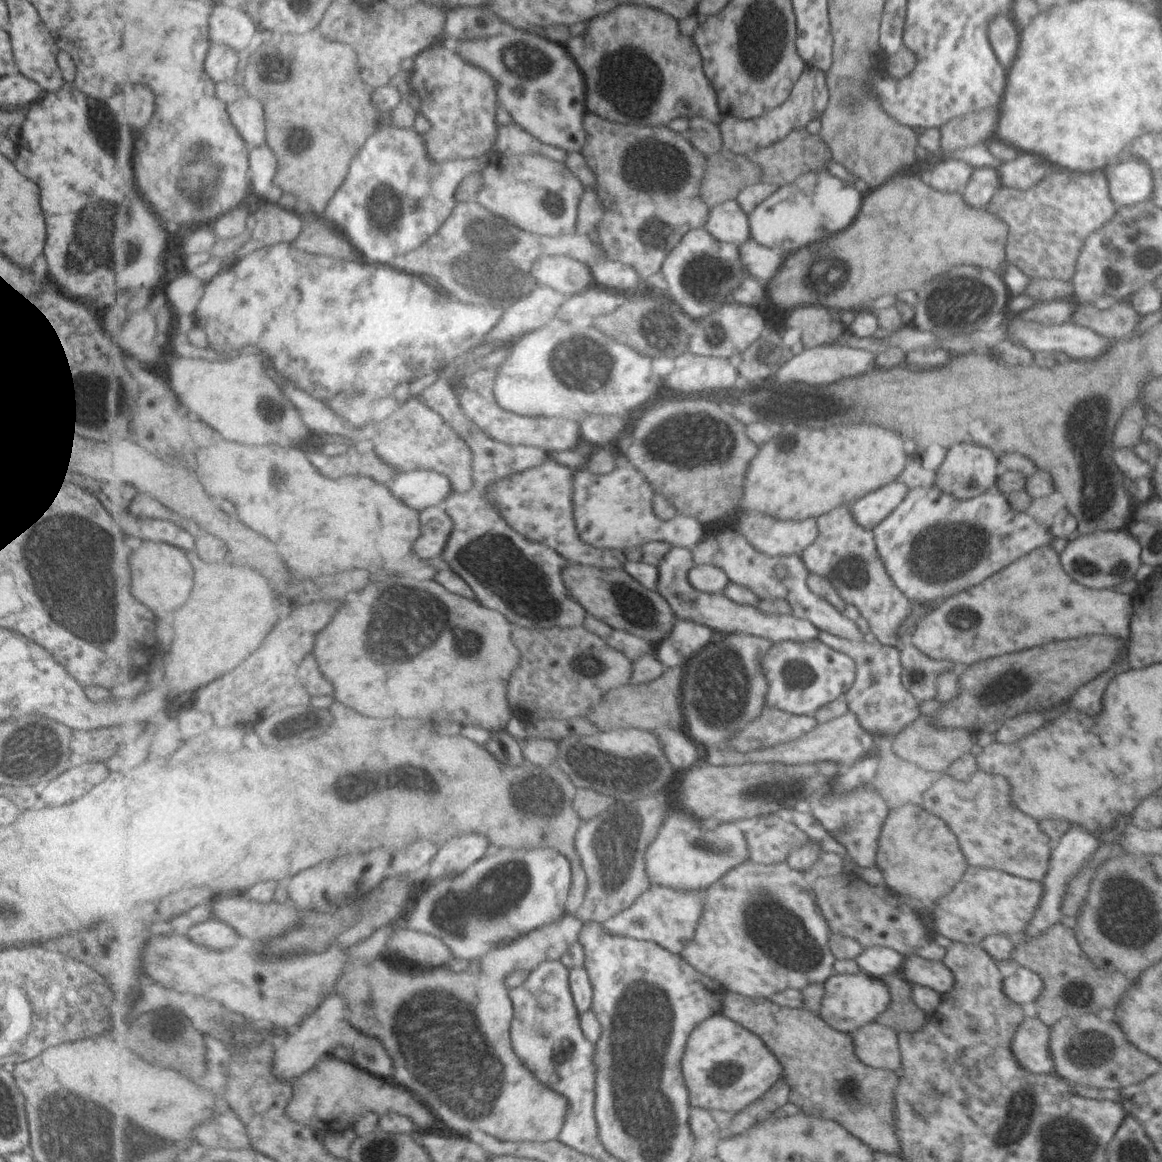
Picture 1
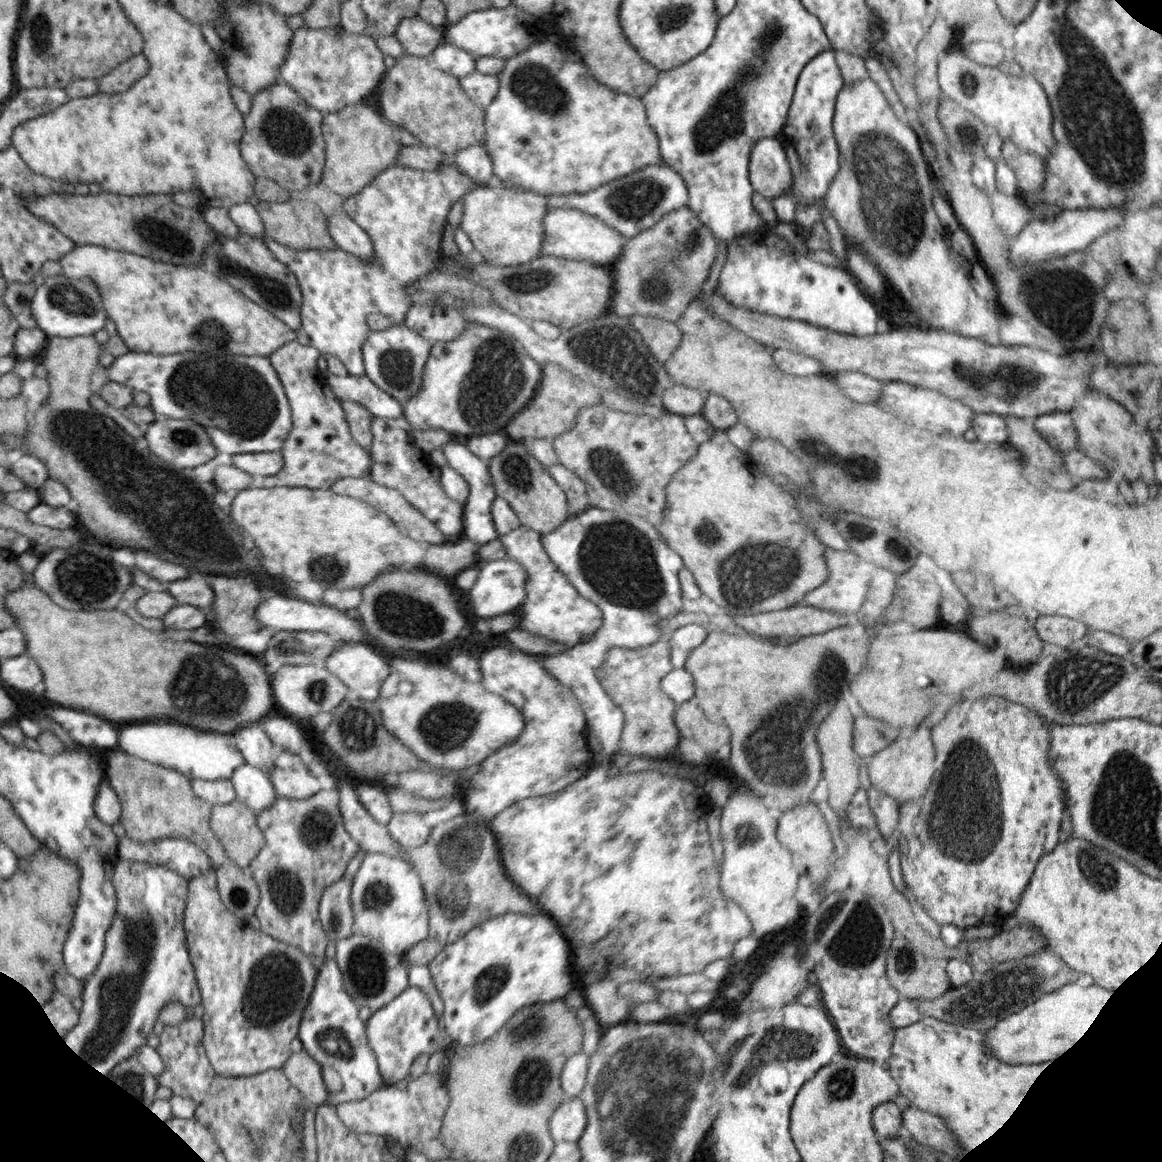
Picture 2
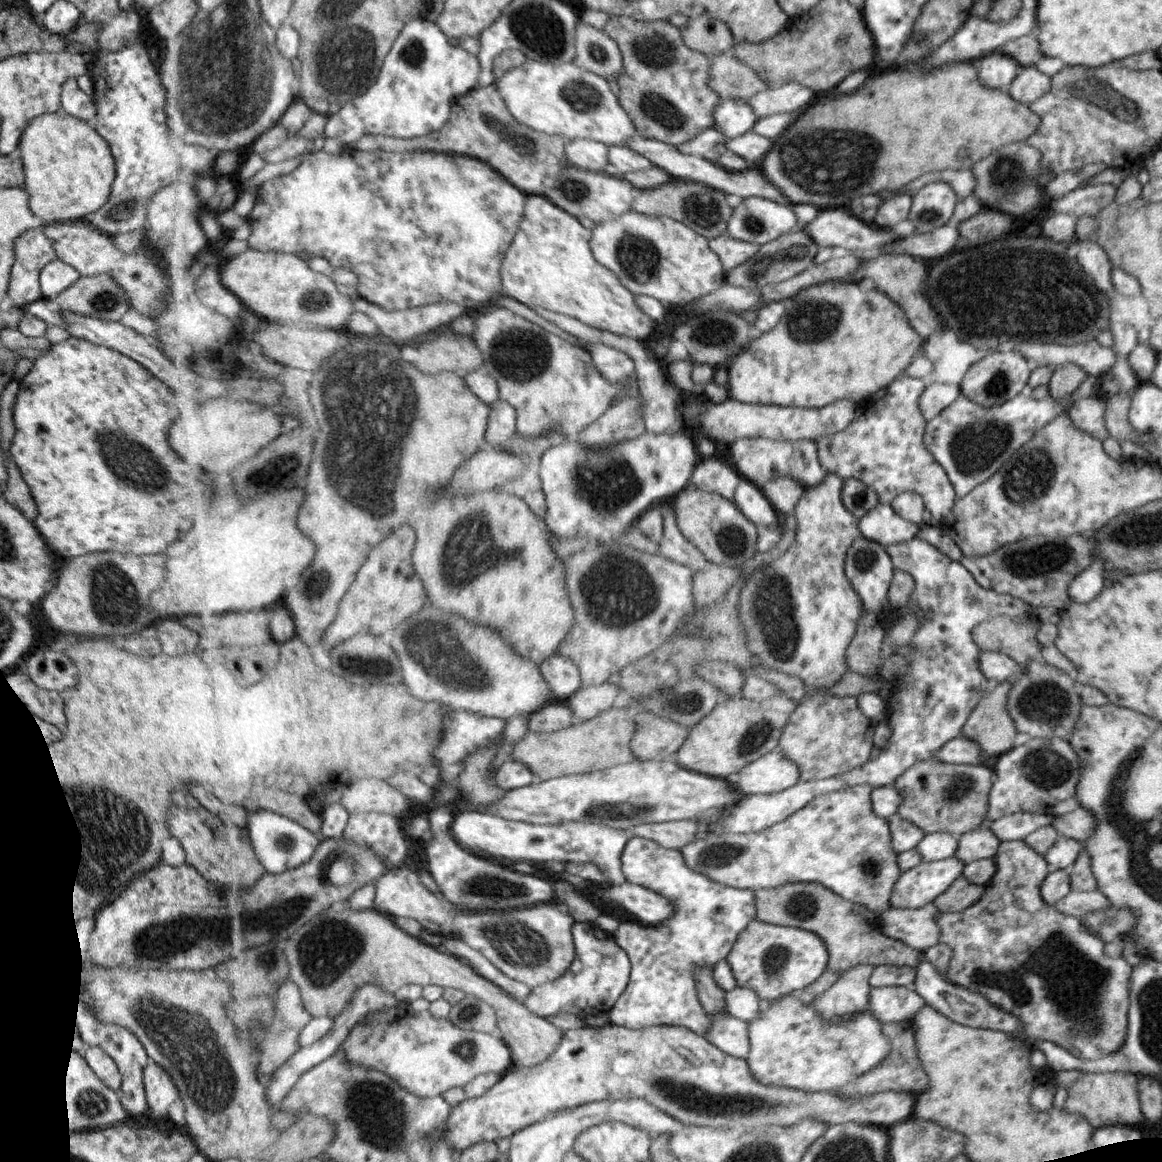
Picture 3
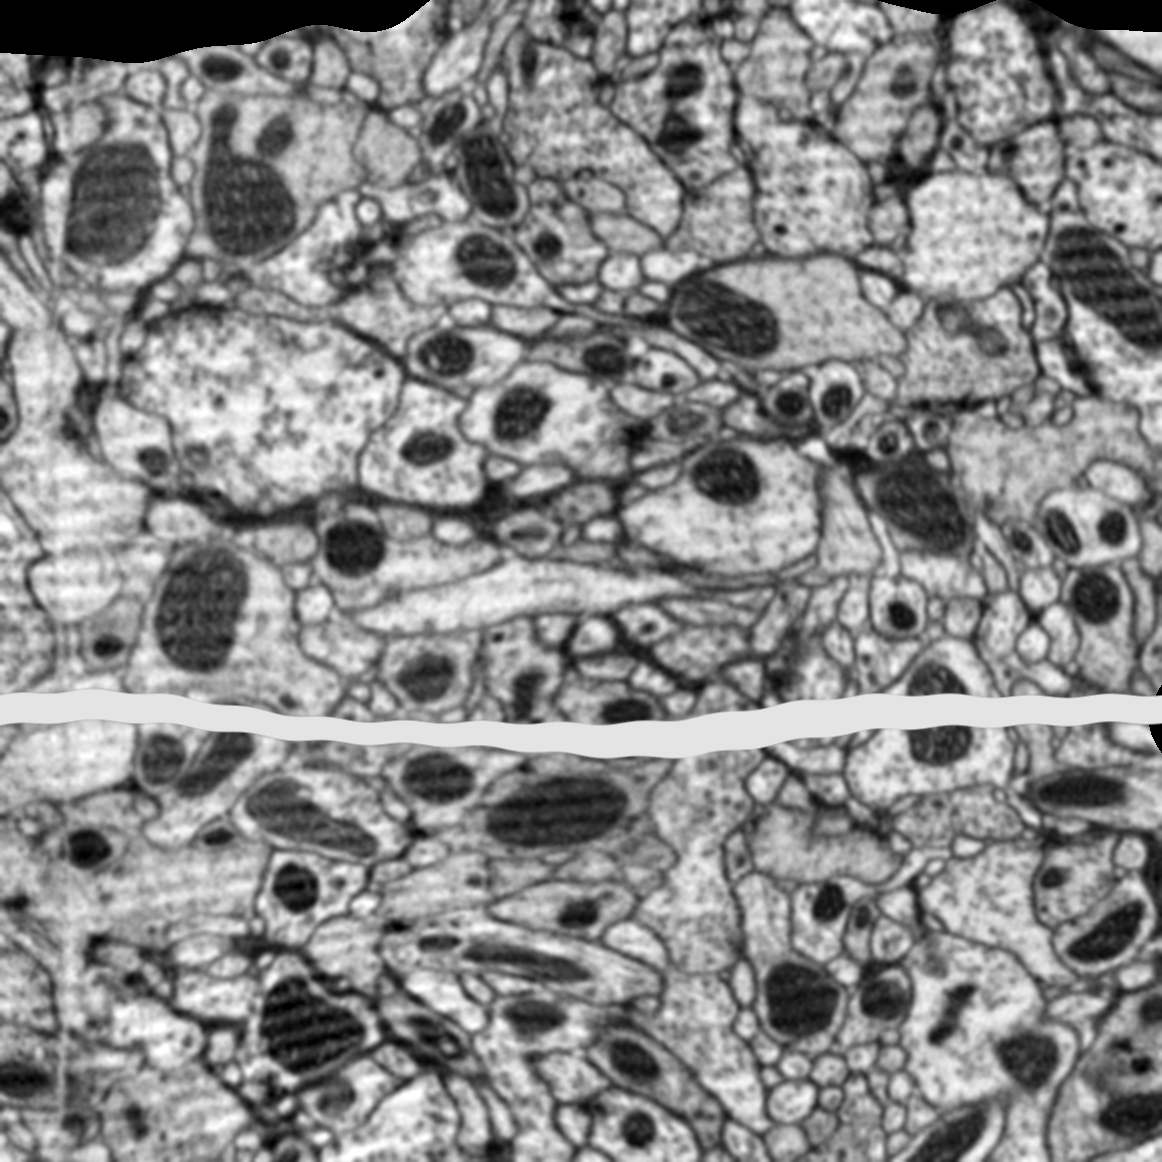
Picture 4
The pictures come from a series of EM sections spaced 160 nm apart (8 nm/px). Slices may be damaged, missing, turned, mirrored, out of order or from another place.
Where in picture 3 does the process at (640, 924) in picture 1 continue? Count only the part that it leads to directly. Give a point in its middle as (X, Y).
(943, 686)

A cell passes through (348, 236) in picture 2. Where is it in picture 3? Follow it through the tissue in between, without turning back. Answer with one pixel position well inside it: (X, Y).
(998, 669)

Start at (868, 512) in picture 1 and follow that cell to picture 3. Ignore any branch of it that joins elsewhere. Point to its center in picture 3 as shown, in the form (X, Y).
(935, 398)

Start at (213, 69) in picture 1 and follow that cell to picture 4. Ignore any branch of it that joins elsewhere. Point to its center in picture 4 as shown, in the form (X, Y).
(150, 87)

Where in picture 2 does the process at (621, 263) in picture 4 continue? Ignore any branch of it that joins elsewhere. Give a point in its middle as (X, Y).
(250, 784)

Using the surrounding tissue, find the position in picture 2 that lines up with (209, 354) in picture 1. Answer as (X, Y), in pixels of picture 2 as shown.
(740, 907)

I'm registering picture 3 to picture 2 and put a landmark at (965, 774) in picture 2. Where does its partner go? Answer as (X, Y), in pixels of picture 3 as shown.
(152, 482)

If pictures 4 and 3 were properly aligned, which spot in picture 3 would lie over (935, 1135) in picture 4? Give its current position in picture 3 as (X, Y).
(1095, 898)

